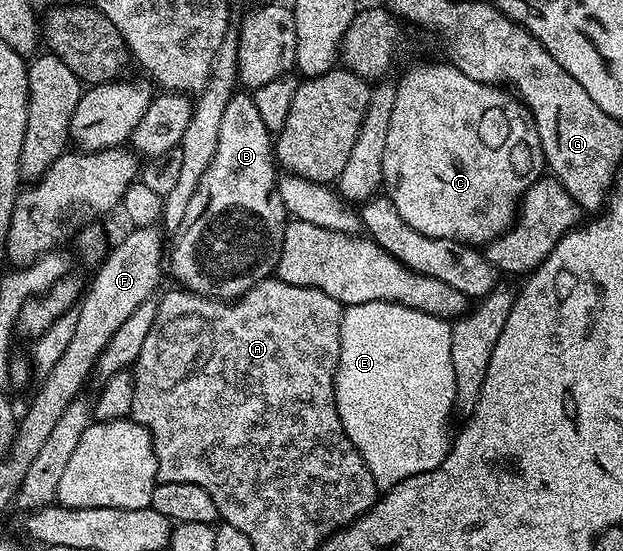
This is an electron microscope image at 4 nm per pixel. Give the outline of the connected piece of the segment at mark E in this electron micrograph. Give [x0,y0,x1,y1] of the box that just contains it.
[336,301,456,491]

